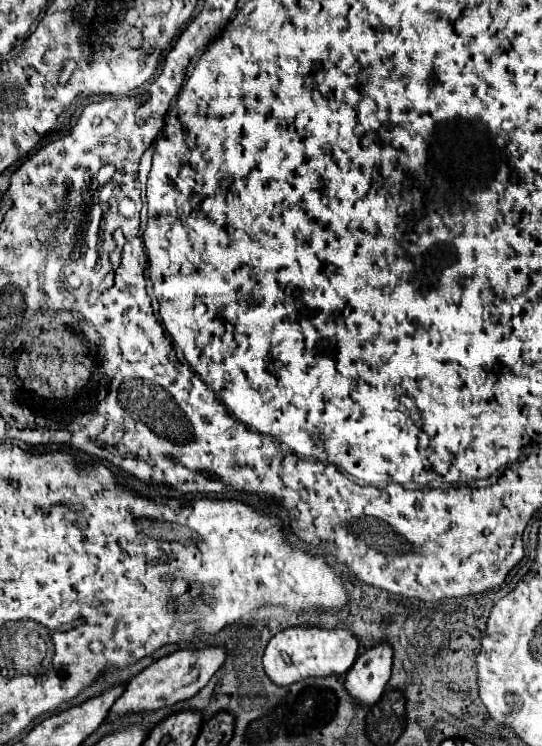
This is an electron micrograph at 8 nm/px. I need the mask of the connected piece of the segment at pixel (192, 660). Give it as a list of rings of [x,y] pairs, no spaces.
[[[224,647],[180,649],[180,651],[174,651],[174,653],[158,659],[156,663],[152,663],[150,667],[146,667],[144,671],[140,671],[128,683],[124,695],[112,705],[108,719],[120,717],[120,715],[130,713],[130,711],[152,711],[152,709],[160,709],[160,707],[174,705],[178,701],[186,701],[186,699],[194,697],[210,681],[210,677],[224,665],[224,659],[226,659]]]

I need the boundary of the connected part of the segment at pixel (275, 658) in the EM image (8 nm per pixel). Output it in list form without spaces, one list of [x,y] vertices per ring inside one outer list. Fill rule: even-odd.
[[[288,627],[274,635],[264,653],[264,671],[276,685],[290,685],[306,677],[342,675],[358,657],[358,639],[348,629],[326,629],[326,627]]]

